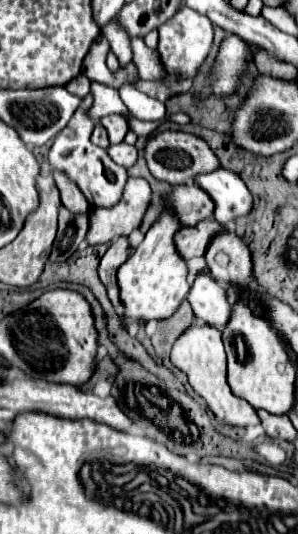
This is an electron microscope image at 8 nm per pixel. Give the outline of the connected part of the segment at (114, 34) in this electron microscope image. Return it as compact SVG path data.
M112 20L106 28L102 28L102 34L108 38L110 48L120 62L120 68L126 68L132 62L132 46L130 46L128 36L118 28L116 20Z

